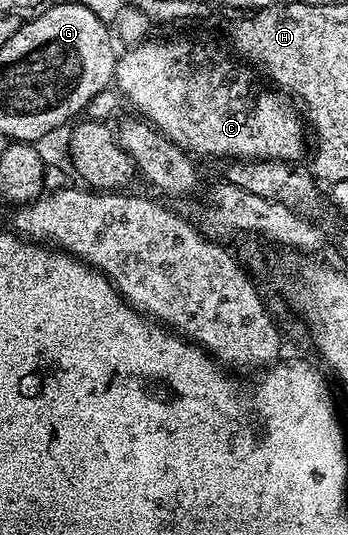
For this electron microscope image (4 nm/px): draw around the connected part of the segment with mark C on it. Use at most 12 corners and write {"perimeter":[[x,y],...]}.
{"perimeter":[[207,38],[137,42],[114,86],[197,159],[295,163],[306,123]]}

